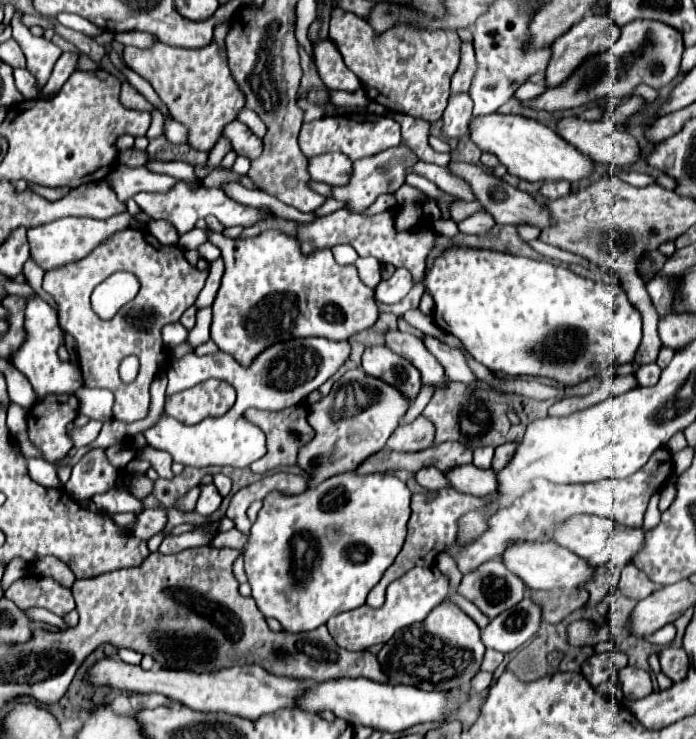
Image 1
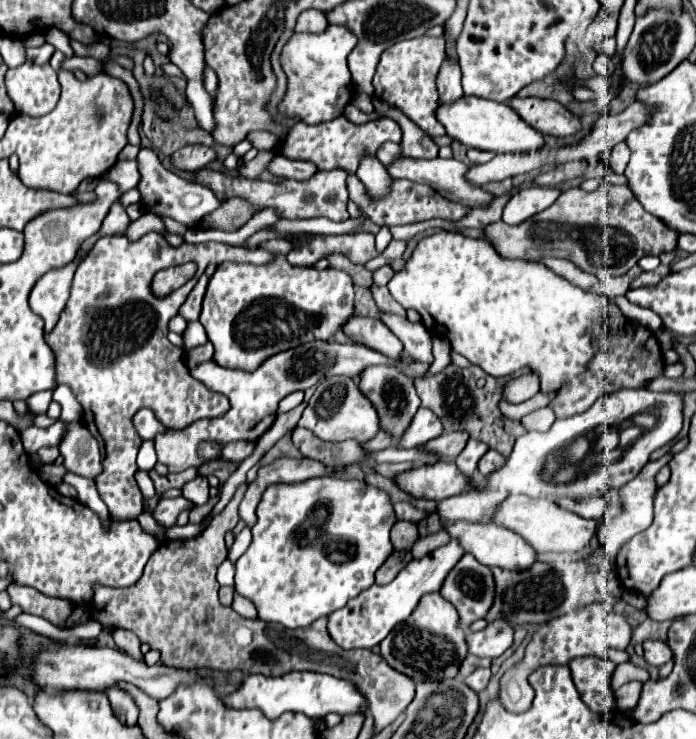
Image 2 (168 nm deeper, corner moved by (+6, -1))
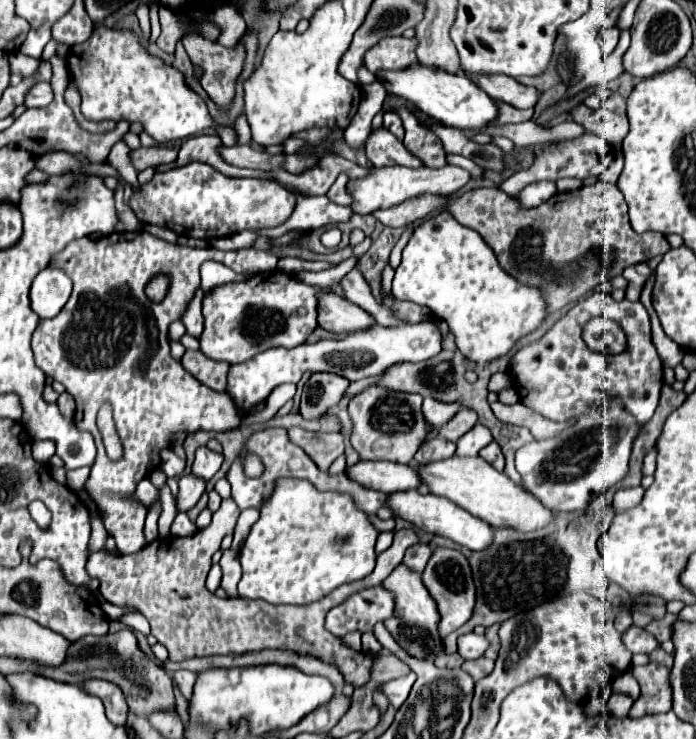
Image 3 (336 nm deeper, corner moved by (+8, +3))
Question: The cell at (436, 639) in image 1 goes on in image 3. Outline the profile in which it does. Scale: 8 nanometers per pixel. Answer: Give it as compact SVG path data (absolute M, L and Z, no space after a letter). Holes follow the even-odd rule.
M402 563L402 565L398 565L398 569L394 569L394 573L390 573L390 577L382 583L382 587L392 591L396 597L394 599L396 601L394 617L390 617L384 625L392 633L392 637L400 643L400 647L418 659L424 659L428 655L440 655L442 653L442 637L438 635L440 615L438 615L434 599L426 591L420 575L414 573L412 569L406 569L406 565Z

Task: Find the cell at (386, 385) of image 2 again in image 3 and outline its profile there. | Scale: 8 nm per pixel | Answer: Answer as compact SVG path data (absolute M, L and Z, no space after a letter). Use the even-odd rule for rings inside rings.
M370 385L368 389L350 399L348 413L354 423L350 441L362 459L410 463L432 431L426 425L426 419L422 417L422 397L418 397L416 393L400 393Z

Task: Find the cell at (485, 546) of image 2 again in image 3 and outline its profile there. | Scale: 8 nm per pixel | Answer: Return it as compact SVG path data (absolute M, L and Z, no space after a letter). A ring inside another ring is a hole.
M408 489L406 493L392 493L390 505L394 505L394 517L400 517L426 533L448 537L466 549L482 551L492 543L492 537L494 537L492 527L488 523L480 521L478 517L470 515L466 509L460 509L452 501L446 501L446 497L438 497L432 493L422 495L418 489Z

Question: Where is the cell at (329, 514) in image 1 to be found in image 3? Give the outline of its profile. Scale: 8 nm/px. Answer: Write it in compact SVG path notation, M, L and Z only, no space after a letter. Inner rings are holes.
M282 479L276 483L274 495L260 507L260 519L252 525L240 549L242 579L238 583L238 595L264 599L272 605L308 605L318 601L344 583L364 579L374 569L376 537L378 531L370 525L368 515L360 511L348 495L320 493L308 481Z

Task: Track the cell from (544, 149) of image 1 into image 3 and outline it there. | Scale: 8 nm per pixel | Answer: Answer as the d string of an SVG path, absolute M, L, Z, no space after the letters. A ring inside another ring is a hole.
M414 63L398 71L380 71L376 79L384 85L388 95L396 95L406 103L412 103L428 117L456 129L478 129L480 125L492 123L492 119L498 115L498 107L494 105L492 97L488 97L462 73L446 73L444 69L430 69L428 65Z

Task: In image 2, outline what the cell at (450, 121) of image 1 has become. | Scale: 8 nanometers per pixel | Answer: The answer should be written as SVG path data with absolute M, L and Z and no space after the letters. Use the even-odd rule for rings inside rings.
M448 57L438 73L436 79L438 85L438 95L440 95L440 105L450 105L456 103L464 93L462 93L462 85L460 85L460 67L456 63L452 63Z

